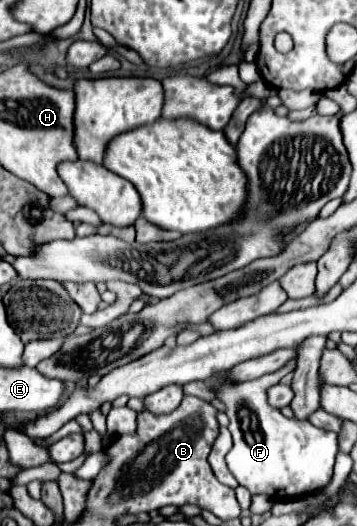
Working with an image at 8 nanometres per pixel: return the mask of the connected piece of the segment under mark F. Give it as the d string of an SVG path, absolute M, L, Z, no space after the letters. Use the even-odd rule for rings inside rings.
M297 357L292 359L282 369L255 381L247 383L223 383L217 393L217 397L225 403L227 407L227 417L229 417L229 431L233 435L233 449L227 453L227 465L233 477L239 481L239 485L247 487L253 495L263 493L273 499L277 497L301 497L301 495L311 495L315 491L321 491L323 487L329 485L333 477L333 465L335 465L335 455L337 455L337 433L325 431L315 427L309 421L297 421L297 419L287 419L279 409L273 409L267 403L267 389L271 385L277 385L285 375L296 369Z

